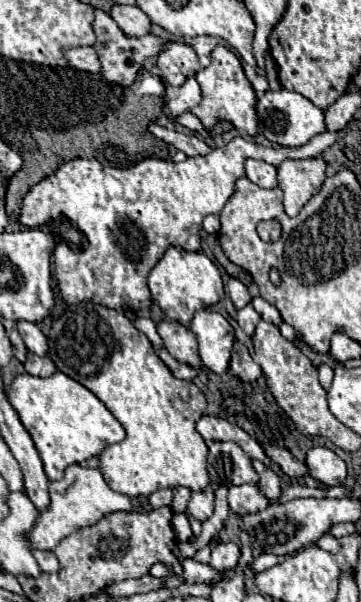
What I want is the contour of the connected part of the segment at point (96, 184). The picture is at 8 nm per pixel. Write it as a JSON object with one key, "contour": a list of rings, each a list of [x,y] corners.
{"contour":[[[325,132],[300,149],[280,147],[278,151],[234,137],[228,145],[216,147],[204,157],[190,157],[184,163],[144,159],[128,169],[104,167],[96,159],[72,159],[28,191],[20,223],[26,227],[54,227],[60,221],[68,221],[86,237],[82,247],[72,247],[64,241],[56,243],[56,277],[66,303],[88,301],[116,311],[146,311],[152,305],[146,285],[148,273],[168,247],[200,249],[202,219],[224,207],[224,201],[232,195],[234,181],[244,177],[246,159],[264,159],[276,167],[288,157],[310,159],[345,133]]]}

